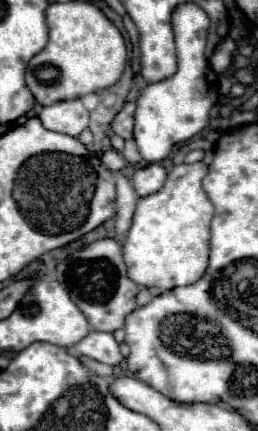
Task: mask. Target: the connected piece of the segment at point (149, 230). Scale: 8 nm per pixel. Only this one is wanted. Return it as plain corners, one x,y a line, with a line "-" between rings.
203,161
175,165
173,171
167,175
167,181
161,191
149,197
141,197
137,201
137,209
127,239
123,241
123,257
129,269
129,277
137,281
137,285
159,287
167,291
179,285
191,285
193,281
199,281
203,277
209,265
209,223
213,219
213,203
209,201
207,193
201,187
205,175
207,175
207,165

